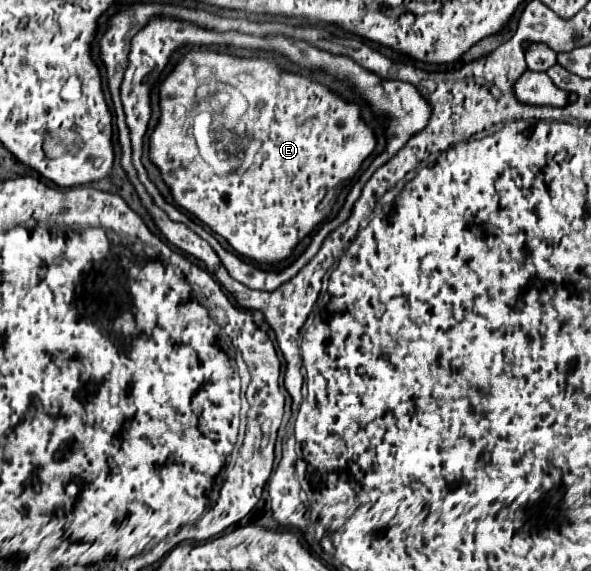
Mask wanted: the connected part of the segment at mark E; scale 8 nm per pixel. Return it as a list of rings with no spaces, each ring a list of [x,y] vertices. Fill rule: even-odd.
[[[204,49],[190,51],[190,53],[184,55],[184,59],[174,67],[174,71],[172,71],[172,73],[164,79],[164,83],[160,85],[160,107],[162,107],[162,117],[160,117],[160,123],[158,123],[158,127],[154,129],[154,133],[152,133],[152,137],[150,137],[150,159],[152,159],[152,163],[160,169],[164,183],[172,189],[172,195],[174,195],[176,203],[178,203],[180,207],[184,207],[186,211],[194,213],[194,215],[196,215],[204,225],[208,225],[214,233],[222,235],[222,237],[232,245],[234,251],[238,251],[240,255],[250,257],[250,259],[254,259],[254,261],[260,261],[260,263],[278,263],[278,261],[286,259],[286,257],[292,253],[292,249],[298,245],[298,241],[300,241],[302,237],[306,237],[306,235],[314,229],[314,225],[318,225],[318,223],[328,215],[330,207],[322,205],[322,199],[324,199],[332,189],[344,187],[344,185],[358,173],[362,161],[364,161],[364,159],[374,151],[374,147],[376,147],[376,137],[374,137],[372,129],[370,129],[366,123],[362,123],[362,119],[360,119],[360,107],[358,107],[356,103],[346,103],[342,97],[330,93],[320,81],[316,81],[316,79],[312,79],[312,77],[288,75],[286,71],[282,71],[282,69],[278,67],[276,58],[272,55],[243,58],[218,55],[216,51],[204,51]],[[204,69],[208,69],[208,73],[214,73],[214,69],[228,69],[228,83],[230,83],[230,85],[236,85],[236,87],[244,93],[244,97],[248,99],[248,111],[246,111],[246,115],[242,117],[242,121],[248,125],[252,137],[258,139],[262,145],[260,145],[260,149],[256,151],[254,163],[252,163],[244,173],[232,173],[232,175],[226,175],[226,177],[216,177],[216,175],[212,173],[212,169],[204,163],[204,159],[200,159],[200,153],[198,153],[198,147],[196,147],[196,143],[194,143],[190,125],[192,125],[192,119],[198,115],[198,103],[196,103],[196,99],[194,99],[194,91],[196,91],[196,87],[200,85],[202,77],[208,75],[208,73],[204,73]]]

